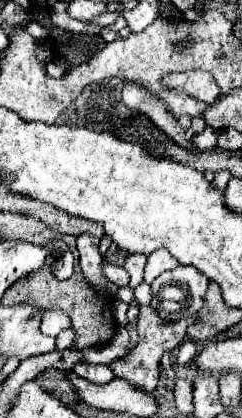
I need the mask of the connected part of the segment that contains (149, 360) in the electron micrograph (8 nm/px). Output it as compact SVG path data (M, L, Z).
M142 306L140 308L140 316L138 316L138 344L134 346L132 352L128 352L126 356L114 360L110 364L112 372L116 378L124 378L128 380L130 384L146 390L146 392L154 392L156 390L156 384L158 384L158 368L160 368L160 362L158 362L158 356L170 348L176 348L182 344L184 336L186 336L186 330L190 324L194 324L194 320L198 320L196 314L190 314L178 322L170 322L170 324L160 324L158 322L158 314L150 308L150 306Z

